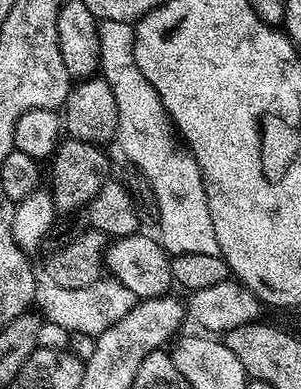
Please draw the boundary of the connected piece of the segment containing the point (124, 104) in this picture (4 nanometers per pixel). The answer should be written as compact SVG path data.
M100 22L99 73L113 89L117 100L116 138L124 134L124 145L119 149L123 156L128 157L144 173L144 178L156 197L156 206L160 209L158 238L163 249L165 246L169 250L167 253L172 256L200 253L205 256L219 255L214 224L210 220L208 196L204 192L204 179L200 177L200 169L191 153L178 145L156 89L148 83L146 76L142 76L138 60L134 60L135 35L133 23Z

